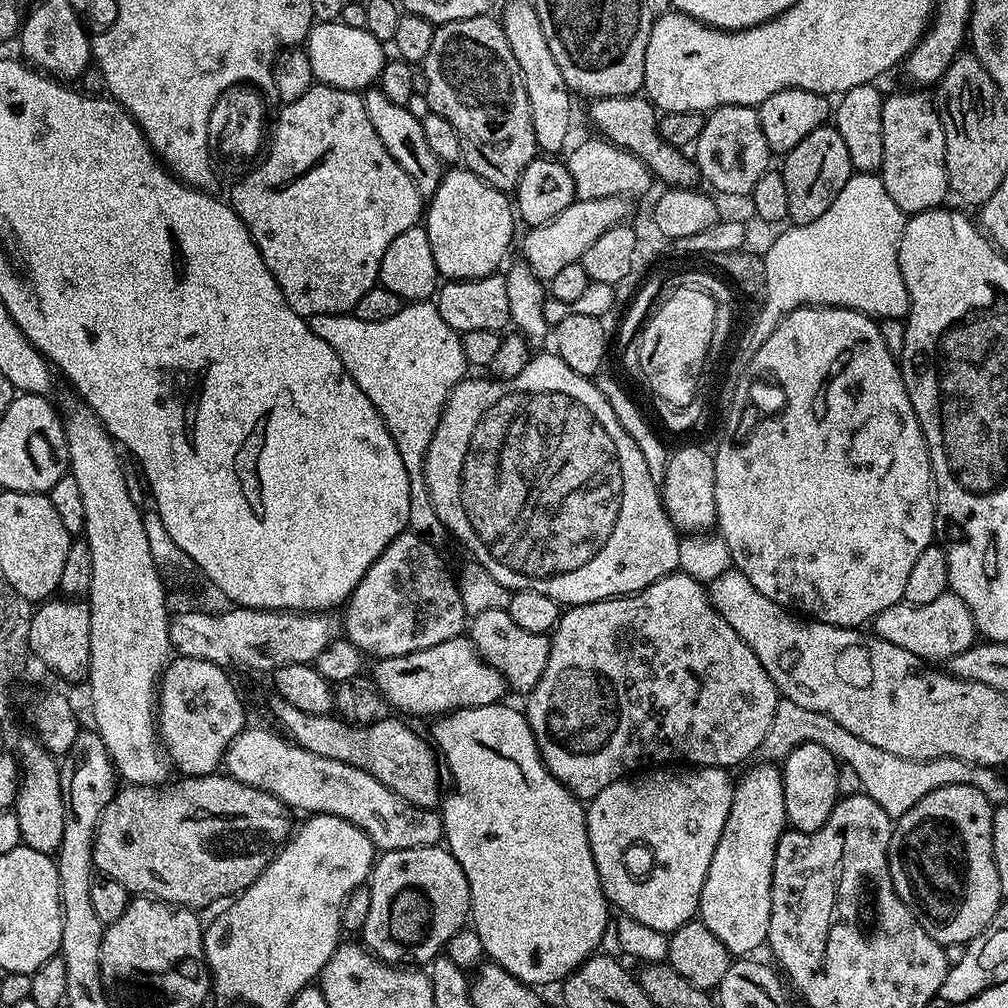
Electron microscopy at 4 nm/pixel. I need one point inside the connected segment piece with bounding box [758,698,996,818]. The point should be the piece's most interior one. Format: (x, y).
(897, 785)

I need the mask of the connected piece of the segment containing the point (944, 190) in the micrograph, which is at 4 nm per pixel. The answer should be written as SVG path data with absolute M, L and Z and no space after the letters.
M927 91L896 92L885 95L882 106L882 166L879 170L880 181L886 186L886 194L894 198L896 207L905 214L925 212L931 208L939 208L949 199L950 189L946 174L946 138L942 130L940 113L931 95Z

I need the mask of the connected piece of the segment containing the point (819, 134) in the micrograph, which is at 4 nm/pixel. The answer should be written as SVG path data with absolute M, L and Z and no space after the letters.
M835 126L810 130L810 134L806 134L806 138L802 138L794 150L787 152L783 160L786 202L790 205L788 220L792 224L809 224L814 222L814 218L826 214L826 210L830 210L830 202L838 198L842 186L846 186L848 179L854 175L846 142L842 142L842 134L838 134Z

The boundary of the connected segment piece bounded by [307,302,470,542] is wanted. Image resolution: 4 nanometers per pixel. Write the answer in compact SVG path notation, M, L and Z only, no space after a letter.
M408 302L401 307L394 318L386 318L386 322L362 322L355 314L341 314L339 316L310 316L307 317L310 330L338 354L342 366L354 378L358 390L374 402L374 410L382 418L390 438L394 438L394 446L398 446L398 455L402 457L402 466L406 466L406 474L410 478L410 518L408 528L414 534L431 542L448 540L450 533L444 527L442 518L438 518L438 510L430 502L428 487L424 481L424 455L436 433L440 415L444 412L444 404L454 386L465 379L470 365L466 354L462 350L461 333L455 332L438 314L435 303Z

